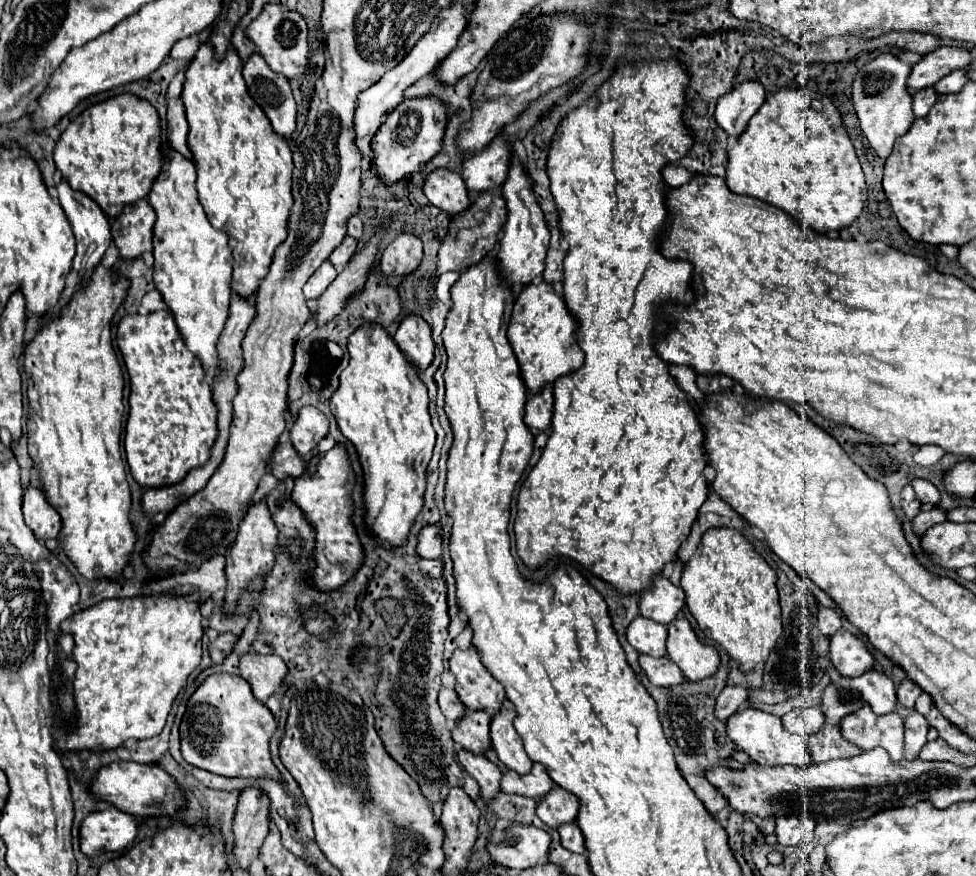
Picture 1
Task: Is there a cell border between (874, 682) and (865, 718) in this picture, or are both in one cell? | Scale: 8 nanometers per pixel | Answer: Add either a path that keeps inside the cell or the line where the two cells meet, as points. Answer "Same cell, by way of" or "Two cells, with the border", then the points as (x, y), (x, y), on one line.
Two cells, with the border (838, 724), (844, 716), (860, 710), (865, 703), (871, 706), (874, 714), (886, 715), (897, 712)

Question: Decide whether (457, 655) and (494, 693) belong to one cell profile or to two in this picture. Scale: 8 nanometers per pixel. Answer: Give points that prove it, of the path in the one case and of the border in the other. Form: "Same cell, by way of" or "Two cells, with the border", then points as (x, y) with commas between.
Same cell, by way of (484, 679), (484, 693)

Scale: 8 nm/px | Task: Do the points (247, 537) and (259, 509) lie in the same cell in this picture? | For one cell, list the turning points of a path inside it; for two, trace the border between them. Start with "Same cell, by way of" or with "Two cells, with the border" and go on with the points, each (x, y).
Same cell, by way of (254, 537)

